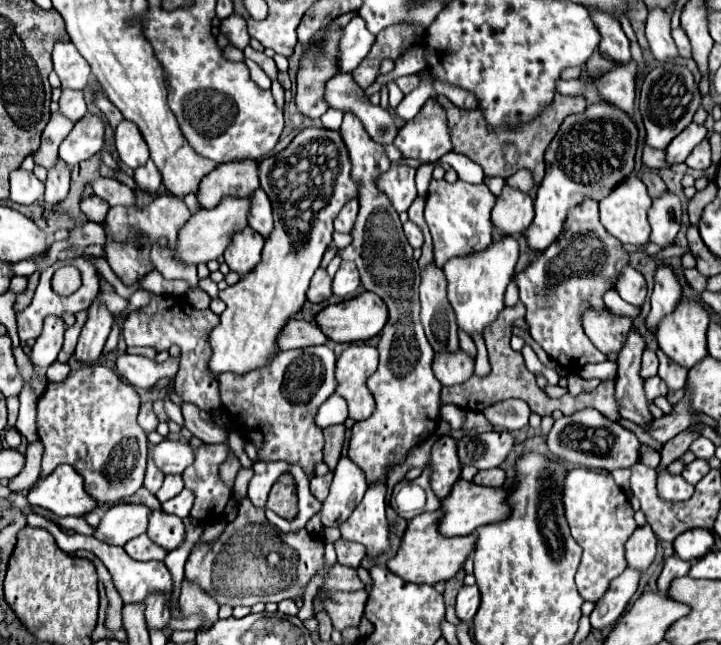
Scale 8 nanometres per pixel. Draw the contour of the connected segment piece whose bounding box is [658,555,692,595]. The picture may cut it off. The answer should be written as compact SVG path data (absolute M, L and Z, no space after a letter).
M676 555L666 557L666 559L664 559L664 569L662 569L660 577L658 577L658 591L660 591L662 595L666 595L666 591L668 591L670 583L672 583L672 579L684 577L684 575L688 573L690 565L692 565L692 563L682 561L682 559L676 557Z

